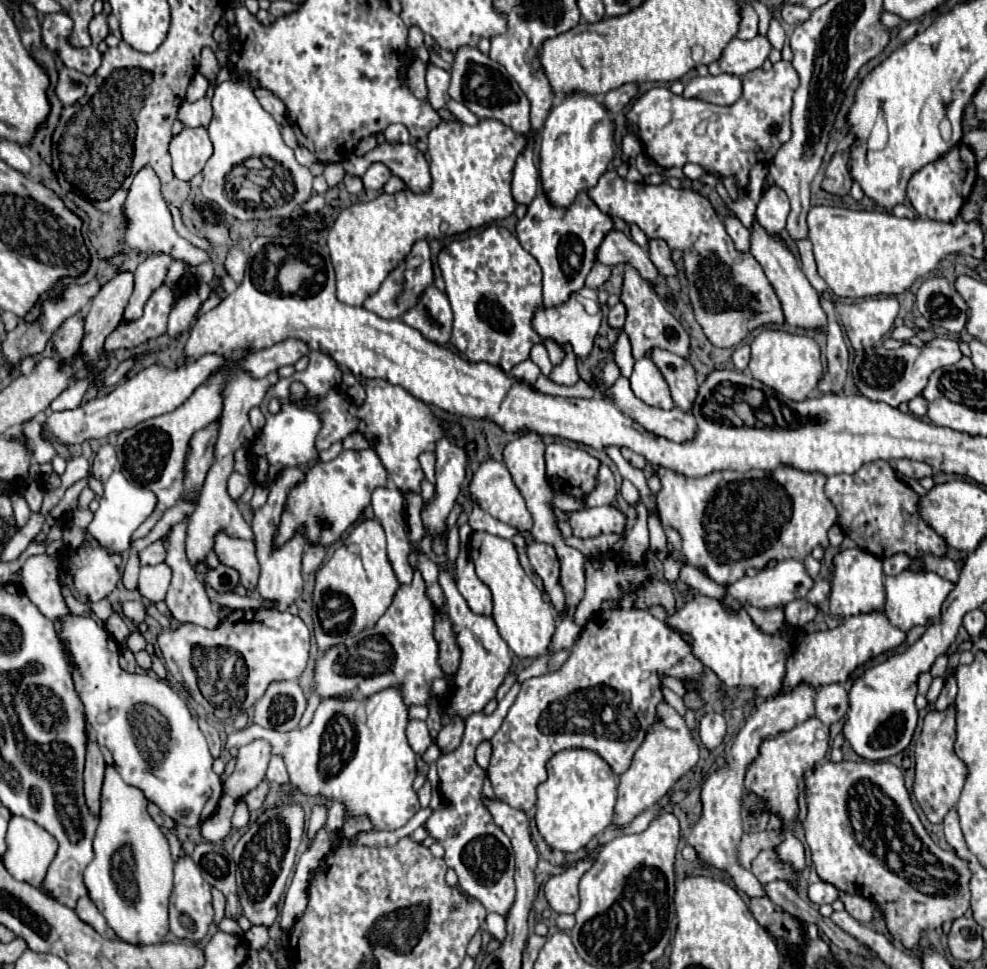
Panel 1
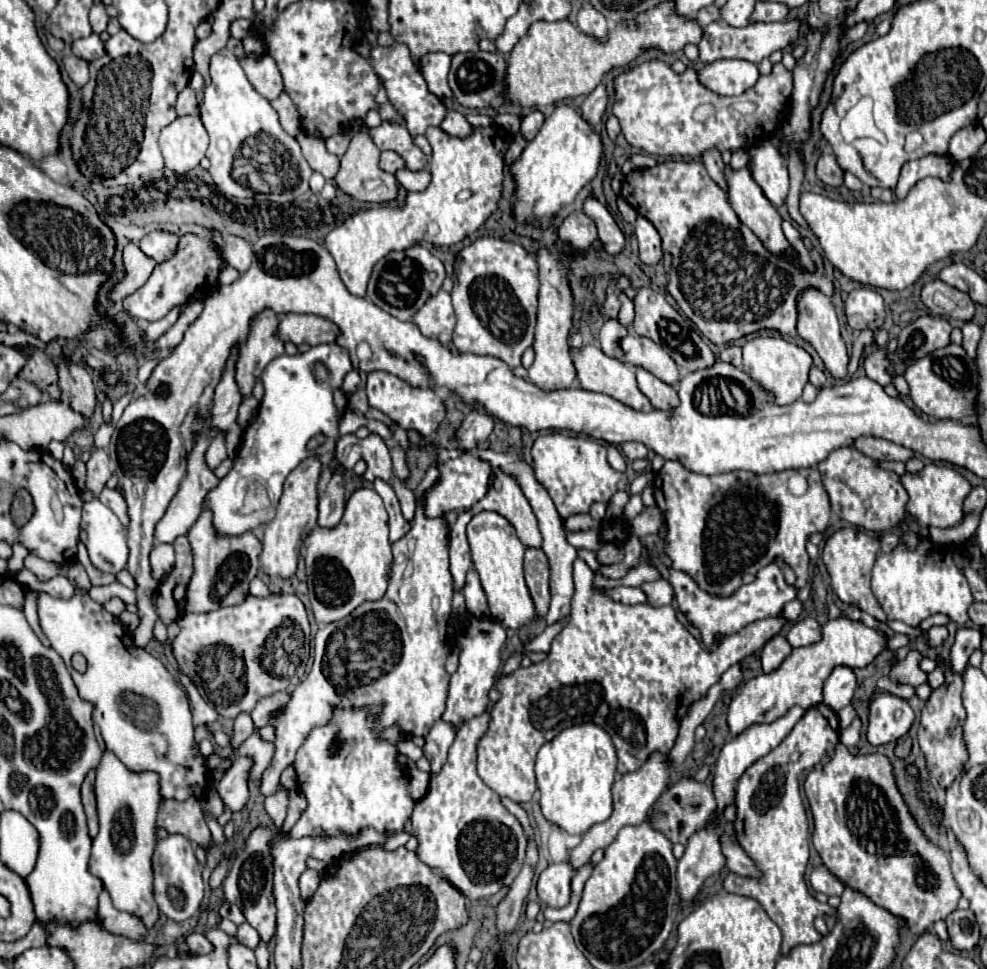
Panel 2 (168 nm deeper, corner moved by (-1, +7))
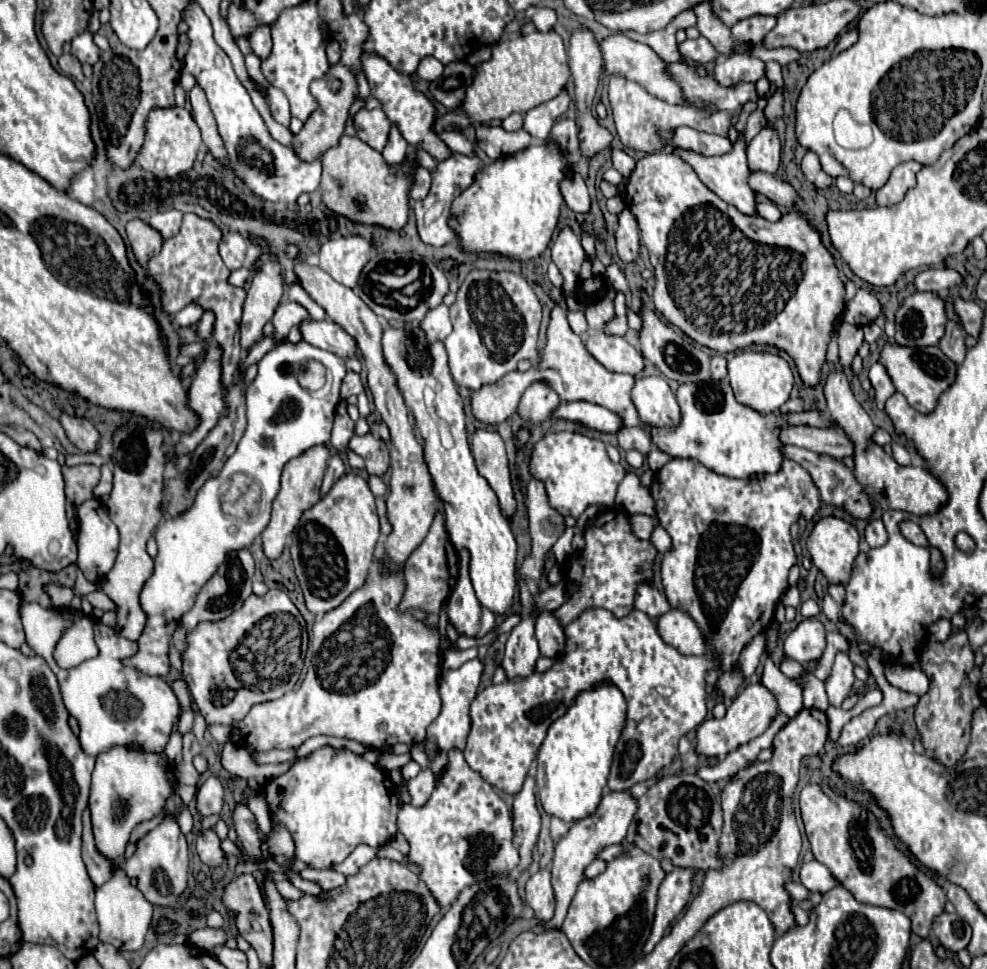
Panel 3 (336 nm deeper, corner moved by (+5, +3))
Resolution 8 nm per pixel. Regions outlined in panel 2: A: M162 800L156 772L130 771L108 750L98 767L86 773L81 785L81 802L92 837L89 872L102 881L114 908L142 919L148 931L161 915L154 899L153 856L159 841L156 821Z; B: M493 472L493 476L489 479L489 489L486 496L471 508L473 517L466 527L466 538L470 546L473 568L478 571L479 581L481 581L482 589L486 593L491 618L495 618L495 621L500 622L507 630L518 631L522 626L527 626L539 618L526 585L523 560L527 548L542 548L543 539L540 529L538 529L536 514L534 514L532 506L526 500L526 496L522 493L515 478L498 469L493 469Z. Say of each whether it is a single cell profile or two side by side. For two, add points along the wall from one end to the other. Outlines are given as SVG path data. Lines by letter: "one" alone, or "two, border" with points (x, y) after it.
A: two, border (95, 769), (94, 797), (96, 800), (98, 829), (93, 839)
B: two, border (473, 515), (482, 510), (496, 511), (513, 527), (519, 541), (526, 549)

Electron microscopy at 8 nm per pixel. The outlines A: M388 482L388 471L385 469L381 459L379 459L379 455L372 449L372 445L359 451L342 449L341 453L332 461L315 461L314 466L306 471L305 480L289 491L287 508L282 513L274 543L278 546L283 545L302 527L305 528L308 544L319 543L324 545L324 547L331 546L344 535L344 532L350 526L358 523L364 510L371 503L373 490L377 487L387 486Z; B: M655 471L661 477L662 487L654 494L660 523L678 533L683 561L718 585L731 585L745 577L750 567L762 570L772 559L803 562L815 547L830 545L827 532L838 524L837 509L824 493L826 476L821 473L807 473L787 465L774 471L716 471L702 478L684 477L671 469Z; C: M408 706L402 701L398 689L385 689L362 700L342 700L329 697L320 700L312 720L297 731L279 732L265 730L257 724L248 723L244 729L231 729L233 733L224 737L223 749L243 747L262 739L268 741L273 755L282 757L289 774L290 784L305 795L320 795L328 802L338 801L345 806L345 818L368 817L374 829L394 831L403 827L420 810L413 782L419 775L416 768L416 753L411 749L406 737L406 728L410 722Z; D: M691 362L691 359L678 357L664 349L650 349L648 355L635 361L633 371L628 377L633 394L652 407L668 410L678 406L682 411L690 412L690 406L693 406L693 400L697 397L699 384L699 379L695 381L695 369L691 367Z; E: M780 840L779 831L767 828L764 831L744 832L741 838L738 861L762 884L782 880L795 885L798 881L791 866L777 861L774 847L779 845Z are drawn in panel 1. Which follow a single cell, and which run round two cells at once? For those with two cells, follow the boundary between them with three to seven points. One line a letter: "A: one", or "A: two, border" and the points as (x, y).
A: one
B: one
C: one
D: two, border (647, 355), (664, 379), (672, 401), (676, 405)
E: two, border (773, 848), (761, 850), (752, 859), (750, 869)

